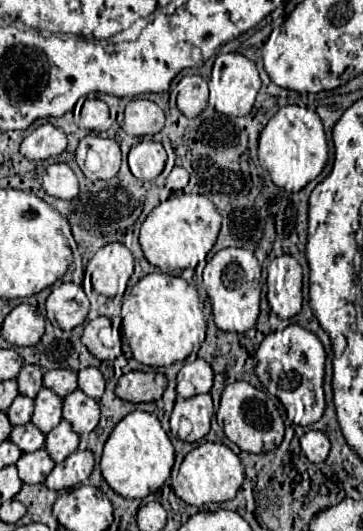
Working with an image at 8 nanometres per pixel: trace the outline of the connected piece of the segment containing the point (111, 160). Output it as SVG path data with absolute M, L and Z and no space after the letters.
M89 134L79 142L75 160L89 180L109 180L119 172L121 150L115 140Z

